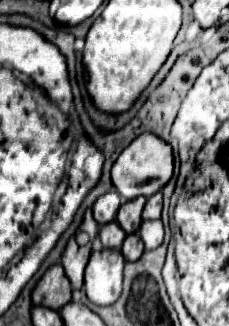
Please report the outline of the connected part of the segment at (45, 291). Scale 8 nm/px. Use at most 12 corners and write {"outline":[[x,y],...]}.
{"outline":[[52,266],[32,292],[32,302],[60,310],[72,300],[62,266]]}

